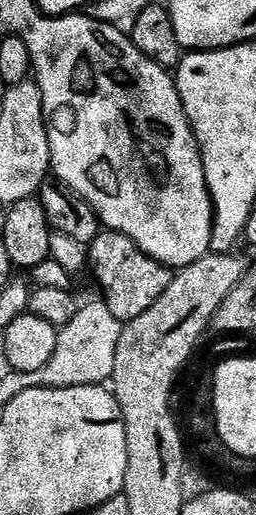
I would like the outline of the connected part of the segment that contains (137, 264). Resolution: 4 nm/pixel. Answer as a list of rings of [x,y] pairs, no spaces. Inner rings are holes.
[[[103,228],[95,236],[95,240],[89,243],[87,249],[87,266],[90,271],[93,269],[93,278],[97,281],[98,288],[101,289],[100,297],[109,306],[112,315],[121,323],[135,320],[135,316],[143,316],[143,312],[147,312],[147,308],[151,308],[151,304],[155,304],[155,300],[159,300],[159,296],[163,296],[163,292],[167,292],[167,284],[171,284],[173,279],[174,271],[170,267],[147,256],[135,244],[135,240],[114,230]]]

